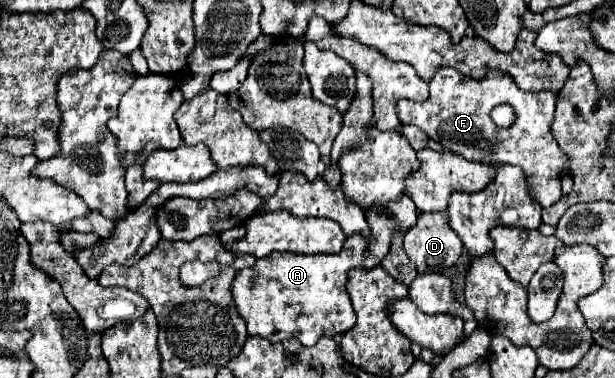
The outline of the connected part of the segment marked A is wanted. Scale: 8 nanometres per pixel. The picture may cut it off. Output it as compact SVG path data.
M408 196L388 204L386 210L366 210L366 220L372 226L372 238L350 236L340 254L290 254L272 252L264 260L256 260L254 268L244 268L232 282L232 298L236 310L244 318L250 336L260 336L272 342L296 338L304 346L312 346L320 336L334 336L354 326L356 314L346 289L348 266L376 266L388 254L392 232L408 230L416 222L418 210Z

